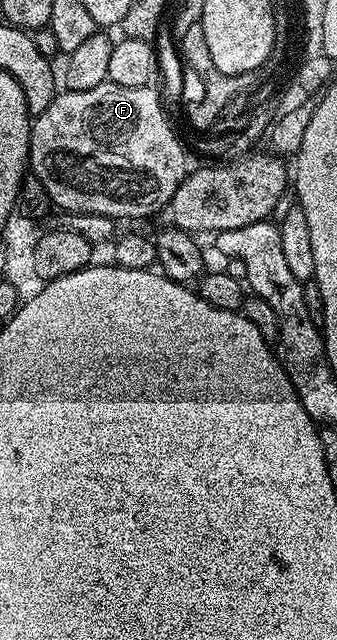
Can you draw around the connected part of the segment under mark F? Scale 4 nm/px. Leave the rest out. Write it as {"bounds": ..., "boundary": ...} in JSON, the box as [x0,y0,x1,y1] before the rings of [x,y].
{"bounds":[29,81,188,219],"boundary":[[[112,81],[101,83],[89,91],[63,91],[45,107],[45,111],[39,117],[34,118],[31,126],[31,151],[29,154],[29,169],[37,179],[44,185],[45,191],[50,197],[50,204],[67,209],[68,214],[72,213],[96,213],[106,217],[122,219],[122,217],[147,217],[150,213],[158,214],[163,206],[173,199],[173,191],[182,183],[188,175],[187,153],[183,150],[183,145],[179,142],[179,137],[175,134],[175,129],[171,126],[171,121],[167,118],[167,113],[163,110],[163,101],[155,94],[156,90],[151,87],[121,87]]]}

